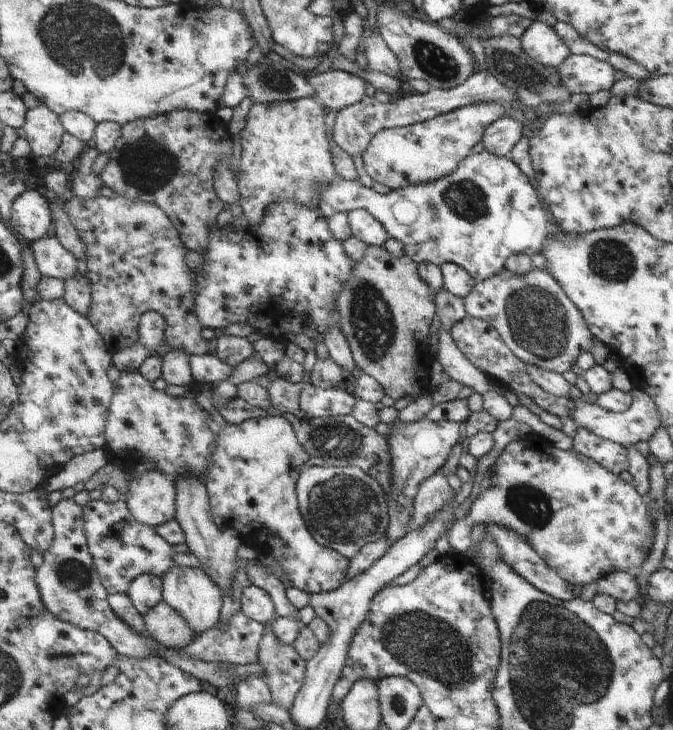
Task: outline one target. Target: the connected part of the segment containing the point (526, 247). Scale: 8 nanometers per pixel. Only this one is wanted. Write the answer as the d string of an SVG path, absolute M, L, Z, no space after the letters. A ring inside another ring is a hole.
M485 150L467 156L451 176L445 176L437 182L425 182L417 186L397 188L395 192L389 194L379 194L373 188L365 188L359 182L341 180L341 182L333 182L333 186L327 186L323 190L323 198L337 214L339 212L349 214L353 210L369 210L389 230L391 238L403 244L405 256L411 256L417 264L427 264L427 262L437 266L459 264L477 280L477 284L487 282L489 278L505 270L505 260L513 254L525 254L525 256L543 254L545 244L549 244L549 240L579 238L579 234L565 234L557 224L551 224L547 220L535 190L529 186L527 178L509 158L501 158Z

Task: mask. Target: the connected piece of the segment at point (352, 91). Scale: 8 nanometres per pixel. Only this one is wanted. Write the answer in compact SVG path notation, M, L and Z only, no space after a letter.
M325 72L325 74L311 74L305 76L307 82L313 86L317 100L321 100L331 112L341 112L363 102L367 96L367 82L349 72Z

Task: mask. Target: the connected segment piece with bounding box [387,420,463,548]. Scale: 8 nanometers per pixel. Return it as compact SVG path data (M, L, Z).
M395 420L391 424L393 432L387 436L391 444L391 456L393 456L393 496L389 498L391 506L391 528L389 528L389 540L391 548L395 542L403 540L409 534L409 524L411 524L411 514L415 510L415 498L419 494L421 484L435 476L443 464L447 462L447 456L451 448L463 440L463 426L457 422L431 422L423 420L417 424L405 424L403 420Z

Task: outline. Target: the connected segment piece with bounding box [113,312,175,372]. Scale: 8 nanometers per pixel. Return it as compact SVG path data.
M149 312L141 320L141 338L133 346L119 350L113 356L113 364L121 372L137 372L147 358L159 352L175 352L167 344L167 318L159 312Z

